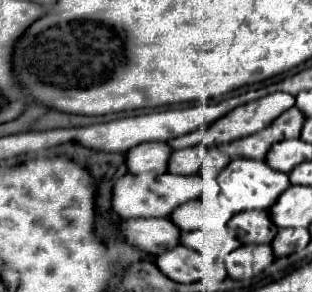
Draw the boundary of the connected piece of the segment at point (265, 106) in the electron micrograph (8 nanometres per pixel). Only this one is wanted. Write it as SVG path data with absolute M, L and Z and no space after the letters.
M271 93L263 99L257 99L257 101L251 101L251 103L245 103L233 111L229 111L225 117L217 119L213 125L207 125L207 127L201 127L193 133L187 133L187 135L181 135L181 137L175 137L173 141L167 141L171 145L171 149L185 149L185 147L193 147L193 145L207 145L207 147L213 147L213 145L221 145L221 143L229 143L229 141L235 141L235 139L241 139L241 137L247 137L247 135L253 135L261 129L265 129L273 119L277 119L283 111L291 109L295 105L295 97L289 95L289 93Z

